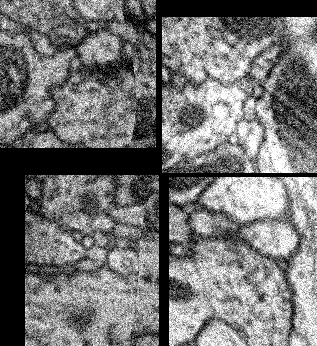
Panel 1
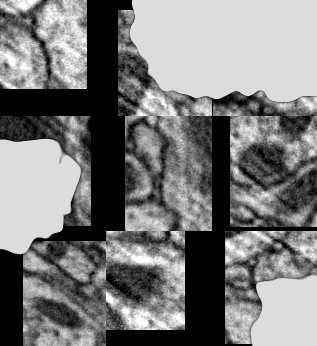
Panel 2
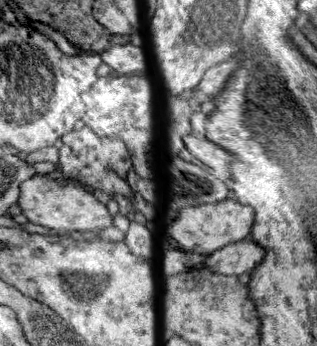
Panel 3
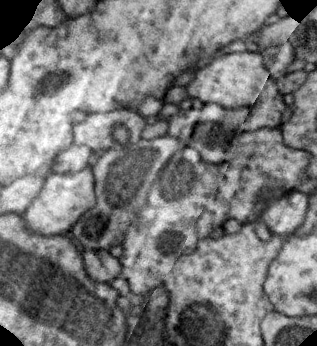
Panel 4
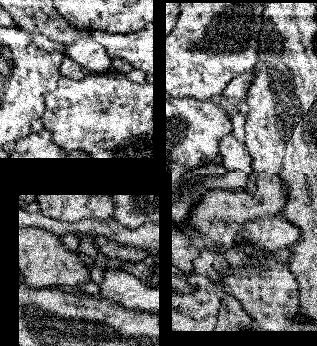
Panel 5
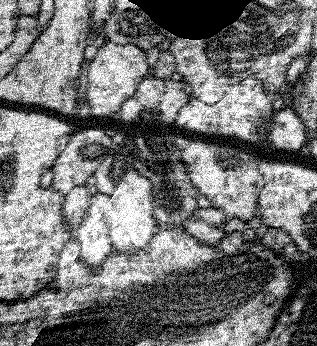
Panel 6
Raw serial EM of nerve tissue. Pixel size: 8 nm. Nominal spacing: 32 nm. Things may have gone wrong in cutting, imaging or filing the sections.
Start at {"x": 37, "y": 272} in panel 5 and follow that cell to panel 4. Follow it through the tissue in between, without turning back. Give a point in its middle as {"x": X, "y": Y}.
{"x": 230, "y": 80}

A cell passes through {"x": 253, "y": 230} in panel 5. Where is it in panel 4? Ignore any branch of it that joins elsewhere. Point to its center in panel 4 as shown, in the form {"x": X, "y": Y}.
{"x": 15, "y": 197}

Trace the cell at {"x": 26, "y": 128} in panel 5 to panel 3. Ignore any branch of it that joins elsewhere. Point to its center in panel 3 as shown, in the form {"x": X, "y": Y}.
{"x": 30, "y": 92}

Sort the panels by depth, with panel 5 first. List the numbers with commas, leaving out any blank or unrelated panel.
5, 2, 3, 1, 6, 4

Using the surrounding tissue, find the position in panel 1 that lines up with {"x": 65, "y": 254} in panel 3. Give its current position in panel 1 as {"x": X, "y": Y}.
{"x": 58, "y": 290}

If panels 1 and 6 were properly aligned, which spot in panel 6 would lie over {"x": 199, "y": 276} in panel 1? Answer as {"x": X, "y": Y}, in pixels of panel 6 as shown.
{"x": 21, "y": 201}

